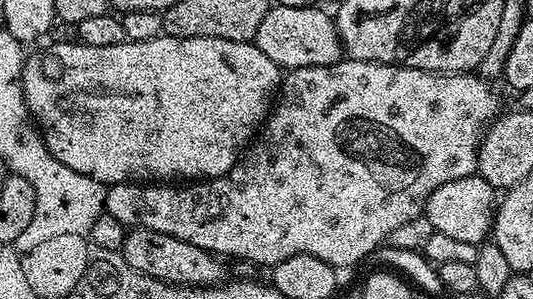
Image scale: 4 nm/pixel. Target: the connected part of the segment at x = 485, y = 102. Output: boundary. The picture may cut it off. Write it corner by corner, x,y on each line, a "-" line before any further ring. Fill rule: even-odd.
347,57
325,67
294,67
281,78
278,98
262,130
226,174
217,179
192,181
187,185
114,183
104,192
104,209
107,215
122,221
126,228
154,229
154,233
166,233
170,237
178,237
178,241
190,241
190,245
198,245
198,249
206,249
214,255
233,255
233,260
253,265
265,263
268,269
278,261
286,261
286,257
295,255
318,257
318,261
326,261
337,269
352,267
364,258
367,260
387,240
388,235
398,229
398,225
406,225
406,221
414,221
414,217
424,214
430,193
434,193
438,185
477,174
476,155
480,152
480,140
488,124
502,111
492,87
489,80
481,79
476,73
423,71
413,67
398,67
395,63
371,63

